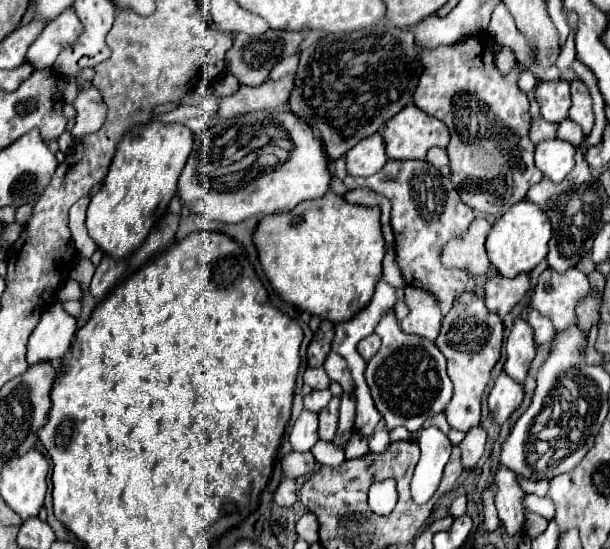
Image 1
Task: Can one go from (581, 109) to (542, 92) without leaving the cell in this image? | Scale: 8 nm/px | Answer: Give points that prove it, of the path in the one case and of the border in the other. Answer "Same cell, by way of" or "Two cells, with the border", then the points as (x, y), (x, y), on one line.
Two cells, with the border (568, 118), (569, 109), (572, 105), (569, 81)

